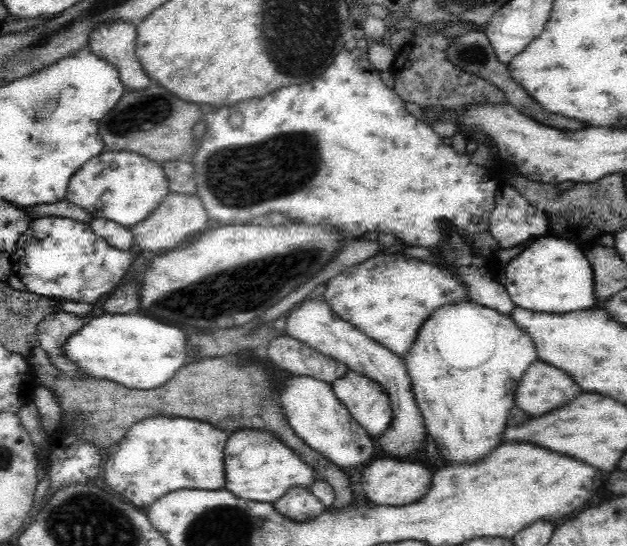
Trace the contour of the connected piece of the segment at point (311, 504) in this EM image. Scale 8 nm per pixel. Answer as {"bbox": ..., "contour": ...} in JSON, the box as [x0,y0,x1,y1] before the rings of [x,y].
{"bbox":[273,488,327,520],"contour":[[[289,488],[279,500],[273,502],[275,510],[291,520],[313,520],[327,508],[309,488]]]}

